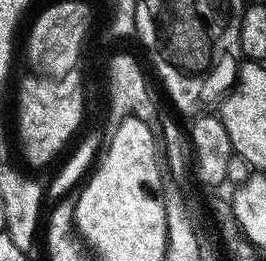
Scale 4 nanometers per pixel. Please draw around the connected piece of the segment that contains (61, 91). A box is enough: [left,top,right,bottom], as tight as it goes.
[16,70,84,168]

